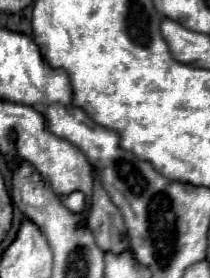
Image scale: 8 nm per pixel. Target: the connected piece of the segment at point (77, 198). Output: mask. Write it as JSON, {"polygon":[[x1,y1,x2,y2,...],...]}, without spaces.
{"polygon":[[74,191,74,193,70,193,70,195,64,195,64,197,60,197,60,201,62,201,62,205,66,205,72,213,84,211,84,195,82,195,80,191]]}

